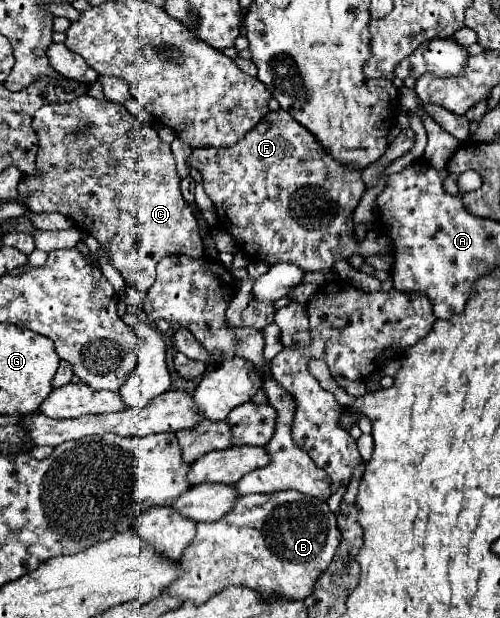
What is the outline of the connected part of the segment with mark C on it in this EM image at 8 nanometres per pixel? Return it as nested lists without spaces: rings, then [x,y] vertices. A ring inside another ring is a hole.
[[[81,95],[69,103],[43,105],[33,117],[33,129],[39,137],[39,151],[35,159],[35,171],[23,175],[19,181],[19,195],[31,211],[57,211],[71,217],[77,227],[95,235],[101,245],[111,253],[111,263],[121,271],[127,285],[147,293],[155,281],[155,265],[165,255],[187,255],[201,259],[203,241],[193,209],[187,205],[179,191],[181,177],[175,167],[175,157],[169,143],[163,143],[157,131],[149,123],[141,123],[135,117],[127,119],[127,109],[107,99],[95,99]],[[77,125],[89,125],[89,133],[77,133]]]

